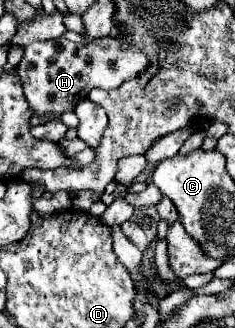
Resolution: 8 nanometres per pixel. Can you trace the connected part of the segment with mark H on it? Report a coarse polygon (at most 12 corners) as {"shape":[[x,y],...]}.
{"shape":[[107,36],[25,46],[17,66],[35,114],[73,110],[119,88],[149,58]]}

